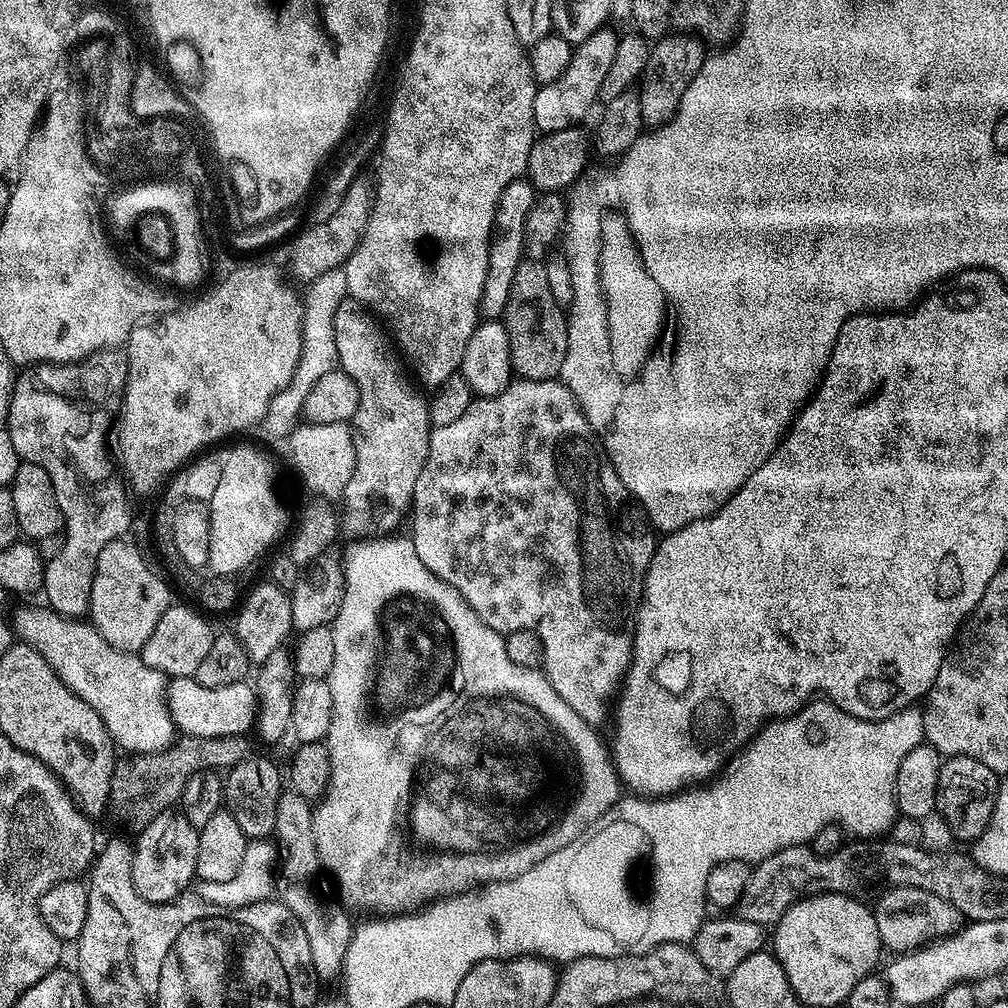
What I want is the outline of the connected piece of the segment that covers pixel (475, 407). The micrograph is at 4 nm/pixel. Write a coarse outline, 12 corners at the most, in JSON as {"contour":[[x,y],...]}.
{"contour":[[559,379],[428,435],[422,566],[599,725],[658,536]]}

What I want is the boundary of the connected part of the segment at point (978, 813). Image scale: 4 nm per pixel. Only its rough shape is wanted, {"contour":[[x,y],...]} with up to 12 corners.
{"contour":[[950,756],[938,774],[936,812],[960,840],[988,828],[998,774]]}

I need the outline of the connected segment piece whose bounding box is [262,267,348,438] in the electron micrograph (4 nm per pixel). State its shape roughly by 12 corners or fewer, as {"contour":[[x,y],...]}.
{"contour":[[343,267],[302,296],[304,344],[294,376],[262,421],[291,436],[314,382],[338,364],[334,310],[348,296]]}

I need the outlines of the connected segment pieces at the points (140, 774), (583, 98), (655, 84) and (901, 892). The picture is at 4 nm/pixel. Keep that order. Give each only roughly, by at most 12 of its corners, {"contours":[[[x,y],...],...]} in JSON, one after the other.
{"contours":[[[181,735],[117,759],[107,815],[139,834],[199,772],[250,755],[244,736]],[[599,28],[537,87],[541,133],[577,127],[600,100],[620,36]],[[676,30],[651,45],[638,81],[642,114],[662,125],[702,70],[700,36]],[[890,888],[874,904],[880,943],[915,952],[955,936],[960,911],[938,894]]]}

